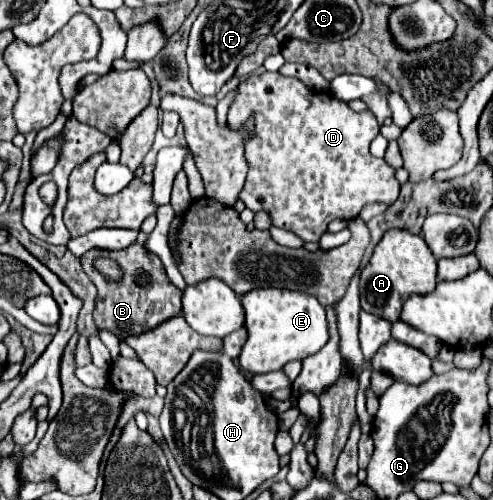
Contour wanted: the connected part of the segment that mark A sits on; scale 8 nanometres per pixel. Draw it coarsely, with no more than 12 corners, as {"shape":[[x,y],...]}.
{"shape":[[389,230],[361,272],[361,308],[397,322],[433,292],[437,260],[421,236]]}

